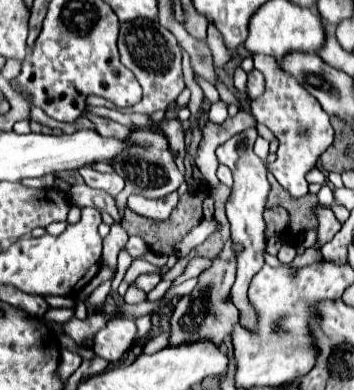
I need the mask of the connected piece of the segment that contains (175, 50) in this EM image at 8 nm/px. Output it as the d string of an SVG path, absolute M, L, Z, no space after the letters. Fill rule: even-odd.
M157 20L123 22L119 26L117 46L119 46L121 62L137 76L143 88L143 100L131 106L129 112L153 114L157 110L165 110L169 102L177 100L177 96L185 88L183 74L181 74L181 48L175 36L167 28L163 28Z

